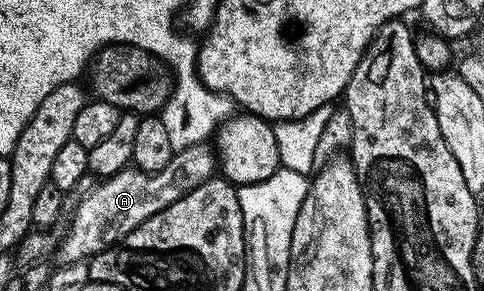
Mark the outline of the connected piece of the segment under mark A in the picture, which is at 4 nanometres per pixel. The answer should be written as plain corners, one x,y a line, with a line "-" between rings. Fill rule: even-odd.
205,143
175,150
170,163
166,163
166,167
162,167
162,171
157,173
143,173
140,169
129,167
120,173
115,173
112,177
103,178
96,183
96,186
92,185
87,190
81,203
70,216
70,220
67,222
67,233
55,251
55,260
58,259
57,262
60,265
88,261
95,253
120,244
126,235
130,235
130,231
134,231
139,225
146,223
146,219
150,219
150,215
158,215
158,211
170,207
170,203
178,203
178,199
182,199
182,195
194,191
194,187
198,187
203,181
209,181
217,169
215,148
211,144

